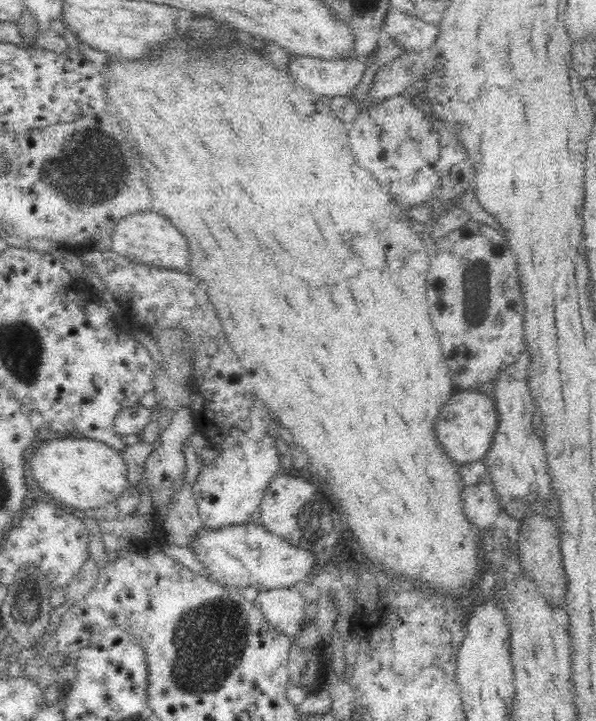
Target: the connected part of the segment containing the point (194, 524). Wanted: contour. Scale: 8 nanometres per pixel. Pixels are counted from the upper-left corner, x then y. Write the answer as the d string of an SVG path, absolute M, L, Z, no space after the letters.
M190 479L171 494L163 534L166 542L189 548L191 540L204 528L205 524L200 518Z

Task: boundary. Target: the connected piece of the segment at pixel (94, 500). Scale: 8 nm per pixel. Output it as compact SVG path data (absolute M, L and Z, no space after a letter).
M43 434L37 446L34 446L34 452L28 454L27 470L36 495L55 501L76 513L88 510L88 508L100 508L100 506L104 506L108 502L115 502L115 500L125 502L128 497L127 489L130 484L127 479L127 464L123 455L97 440L74 436L57 438L52 434L50 436Z

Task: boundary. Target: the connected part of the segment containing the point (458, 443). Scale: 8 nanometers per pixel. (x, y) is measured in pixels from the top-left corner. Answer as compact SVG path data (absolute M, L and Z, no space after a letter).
M484 388L472 391L459 391L453 394L448 404L442 406L436 418L436 438L442 444L444 452L456 462L474 462L484 458L491 447L500 419L492 394Z

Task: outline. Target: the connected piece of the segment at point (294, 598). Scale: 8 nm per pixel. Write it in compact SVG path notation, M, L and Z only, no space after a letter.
M301 586L259 591L254 603L278 632L298 639L307 623Z

